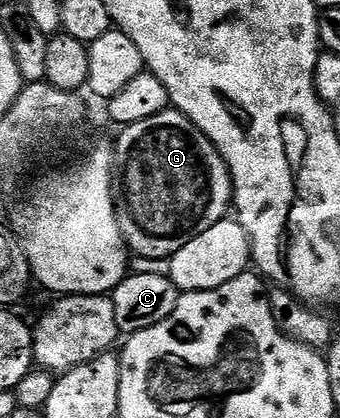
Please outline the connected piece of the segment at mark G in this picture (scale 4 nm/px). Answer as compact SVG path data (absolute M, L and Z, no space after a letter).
M167 108L148 120L125 127L116 141L116 154L126 165L126 206L134 222L146 234L129 235L128 246L140 258L164 258L180 252L200 232L208 232L212 224L227 217L226 209L232 206L230 173L220 152L184 115L173 108Z

